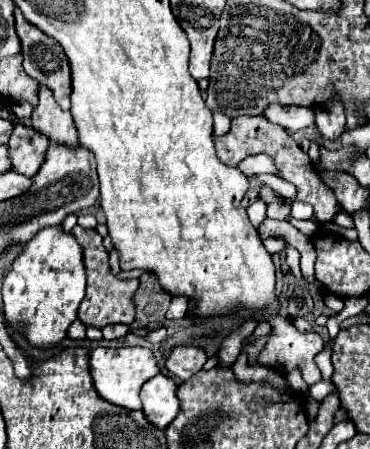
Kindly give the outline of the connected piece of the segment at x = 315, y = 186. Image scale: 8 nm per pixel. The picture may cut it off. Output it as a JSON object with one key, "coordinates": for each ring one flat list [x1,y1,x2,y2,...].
{"coordinates":[[257,115,257,117,235,117,231,119,231,129,215,139,215,149,217,149,217,157,231,167,237,167,237,163,249,155,257,155,257,153,265,153,269,157,273,157,275,167,279,171,279,177,285,181,291,181,297,187,297,195,293,197,293,201,303,201,309,203,315,211,315,219,323,225,329,223,333,219,335,213,341,211,339,201,335,199,333,191,329,187,325,187,319,181,319,173,315,171,313,163,309,161,309,155,299,147,299,143,279,125,273,125,265,115]]}

